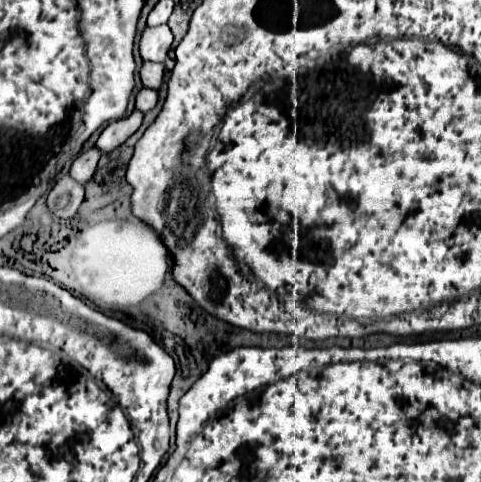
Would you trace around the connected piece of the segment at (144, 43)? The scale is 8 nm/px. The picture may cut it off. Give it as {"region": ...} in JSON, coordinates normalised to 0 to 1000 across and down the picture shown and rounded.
{"region":[[[322,54],[322,58],[301,58],[289,83],[289,108],[297,124],[310,129],[343,129],[351,95],[360,87],[360,71],[351,54]]]}

